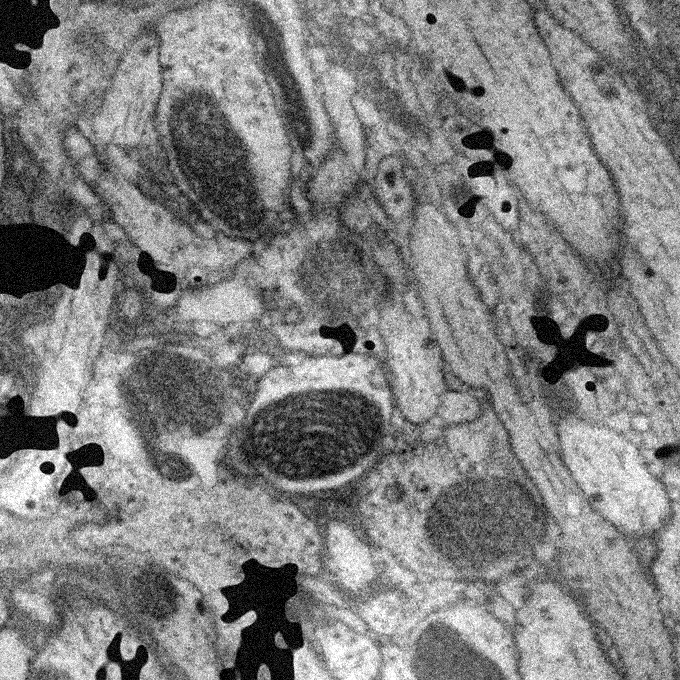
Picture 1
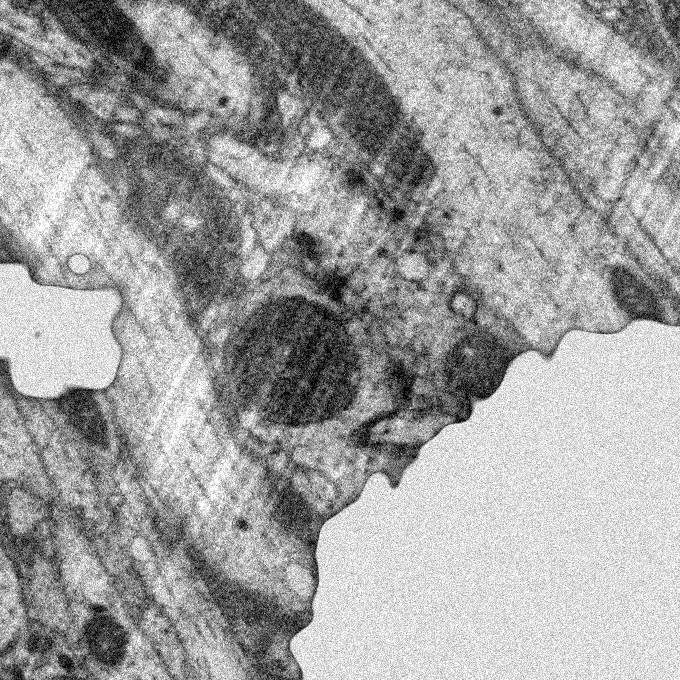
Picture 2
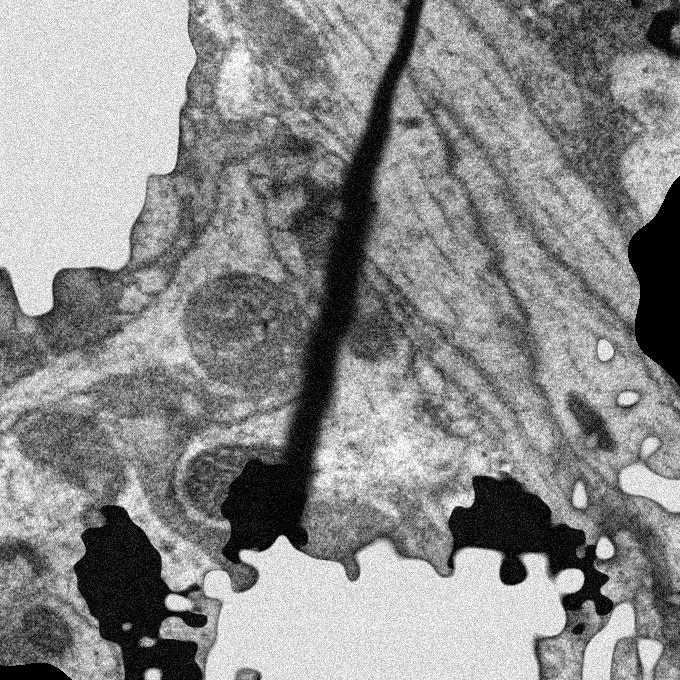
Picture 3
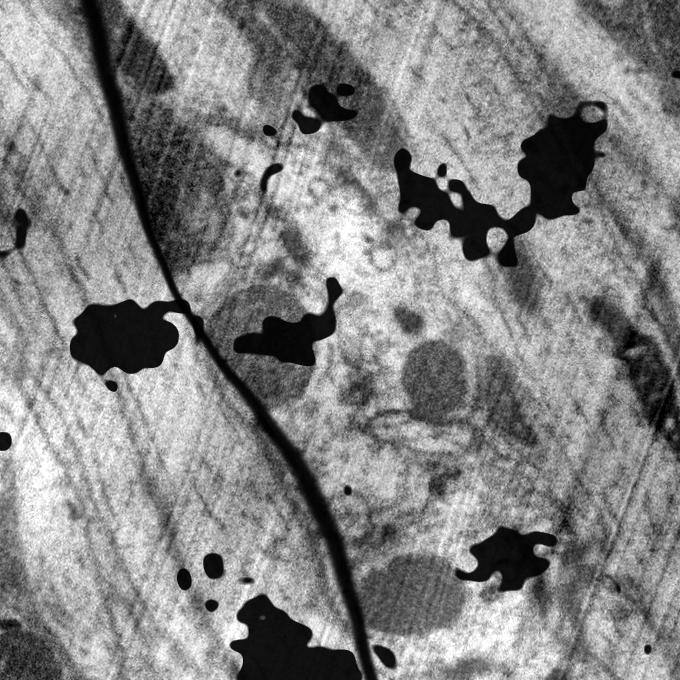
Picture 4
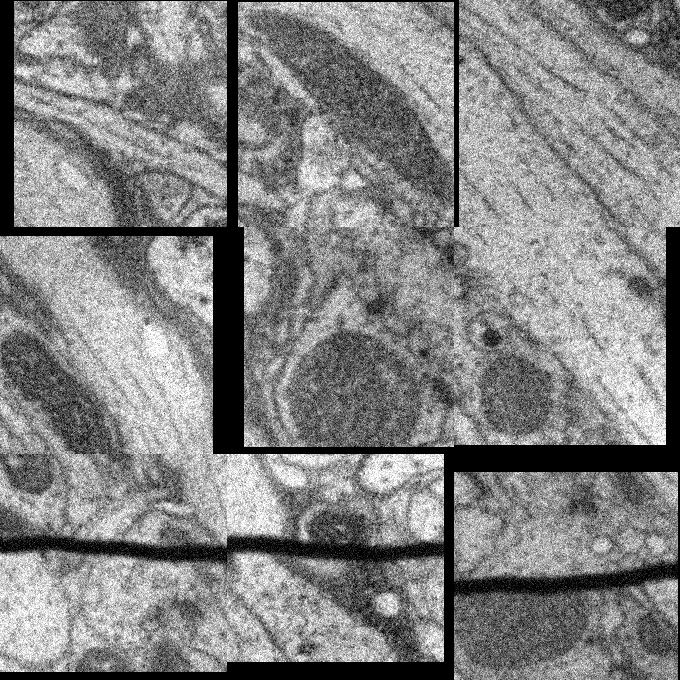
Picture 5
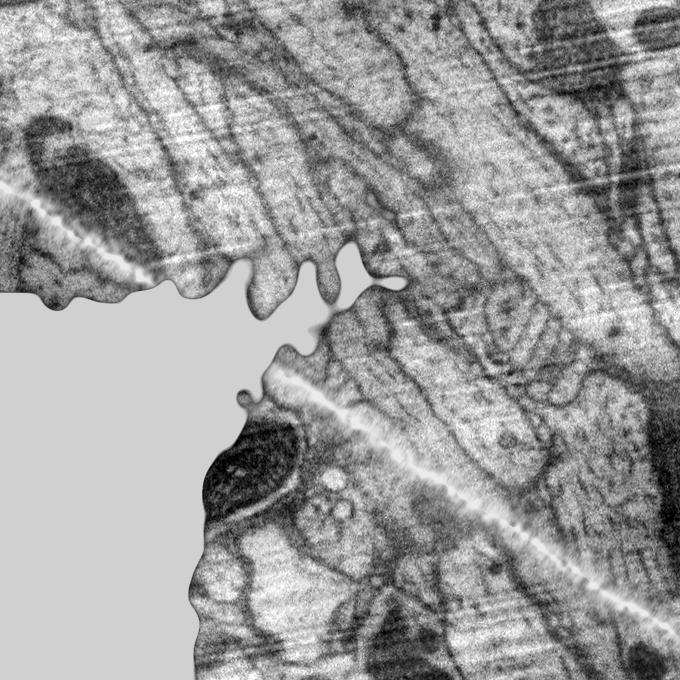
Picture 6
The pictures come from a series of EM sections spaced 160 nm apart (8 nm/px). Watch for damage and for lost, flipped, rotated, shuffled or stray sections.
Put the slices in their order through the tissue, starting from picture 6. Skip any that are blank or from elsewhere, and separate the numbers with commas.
6, 1, 3, 5, 2, 4

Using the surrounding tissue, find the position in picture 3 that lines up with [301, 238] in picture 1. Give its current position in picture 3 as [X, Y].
[200, 288]

